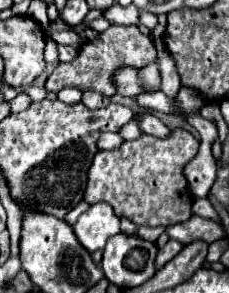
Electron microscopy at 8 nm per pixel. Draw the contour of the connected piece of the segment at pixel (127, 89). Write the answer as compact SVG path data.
M118 68L118 72L114 72L114 86L122 96L138 96L146 92L144 86L138 82L136 68Z

